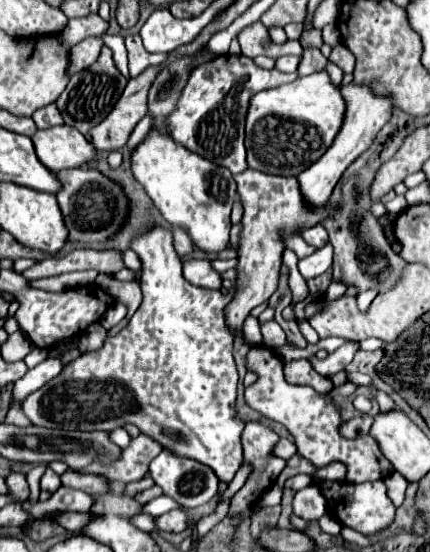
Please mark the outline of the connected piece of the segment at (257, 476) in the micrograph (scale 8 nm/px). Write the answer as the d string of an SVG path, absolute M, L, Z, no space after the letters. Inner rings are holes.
M249 421L243 431L243 451L245 463L253 463L253 473L249 475L247 483L235 493L229 507L229 517L243 515L259 501L261 493L273 485L277 475L285 469L287 461L273 457L271 449L279 441L279 435L259 421Z

